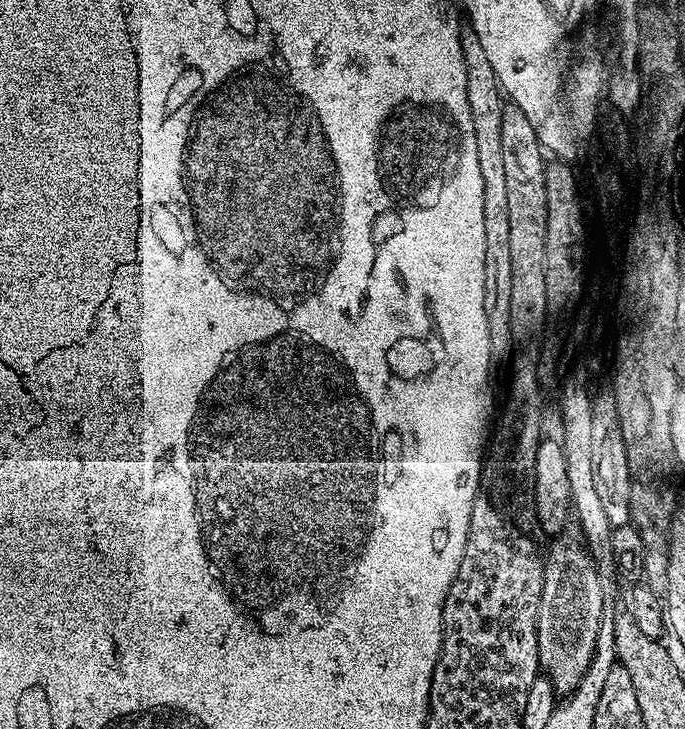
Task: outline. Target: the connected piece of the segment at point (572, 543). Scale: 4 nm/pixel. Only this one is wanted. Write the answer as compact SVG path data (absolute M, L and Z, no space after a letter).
M565 530L551 541L544 558L544 577L542 578L542 598L538 602L536 619L536 653L540 659L539 671L552 683L553 693L570 694L588 673L592 655L596 649L596 639L600 623L606 619L604 612L604 588L600 572L588 552L588 545L572 530Z

